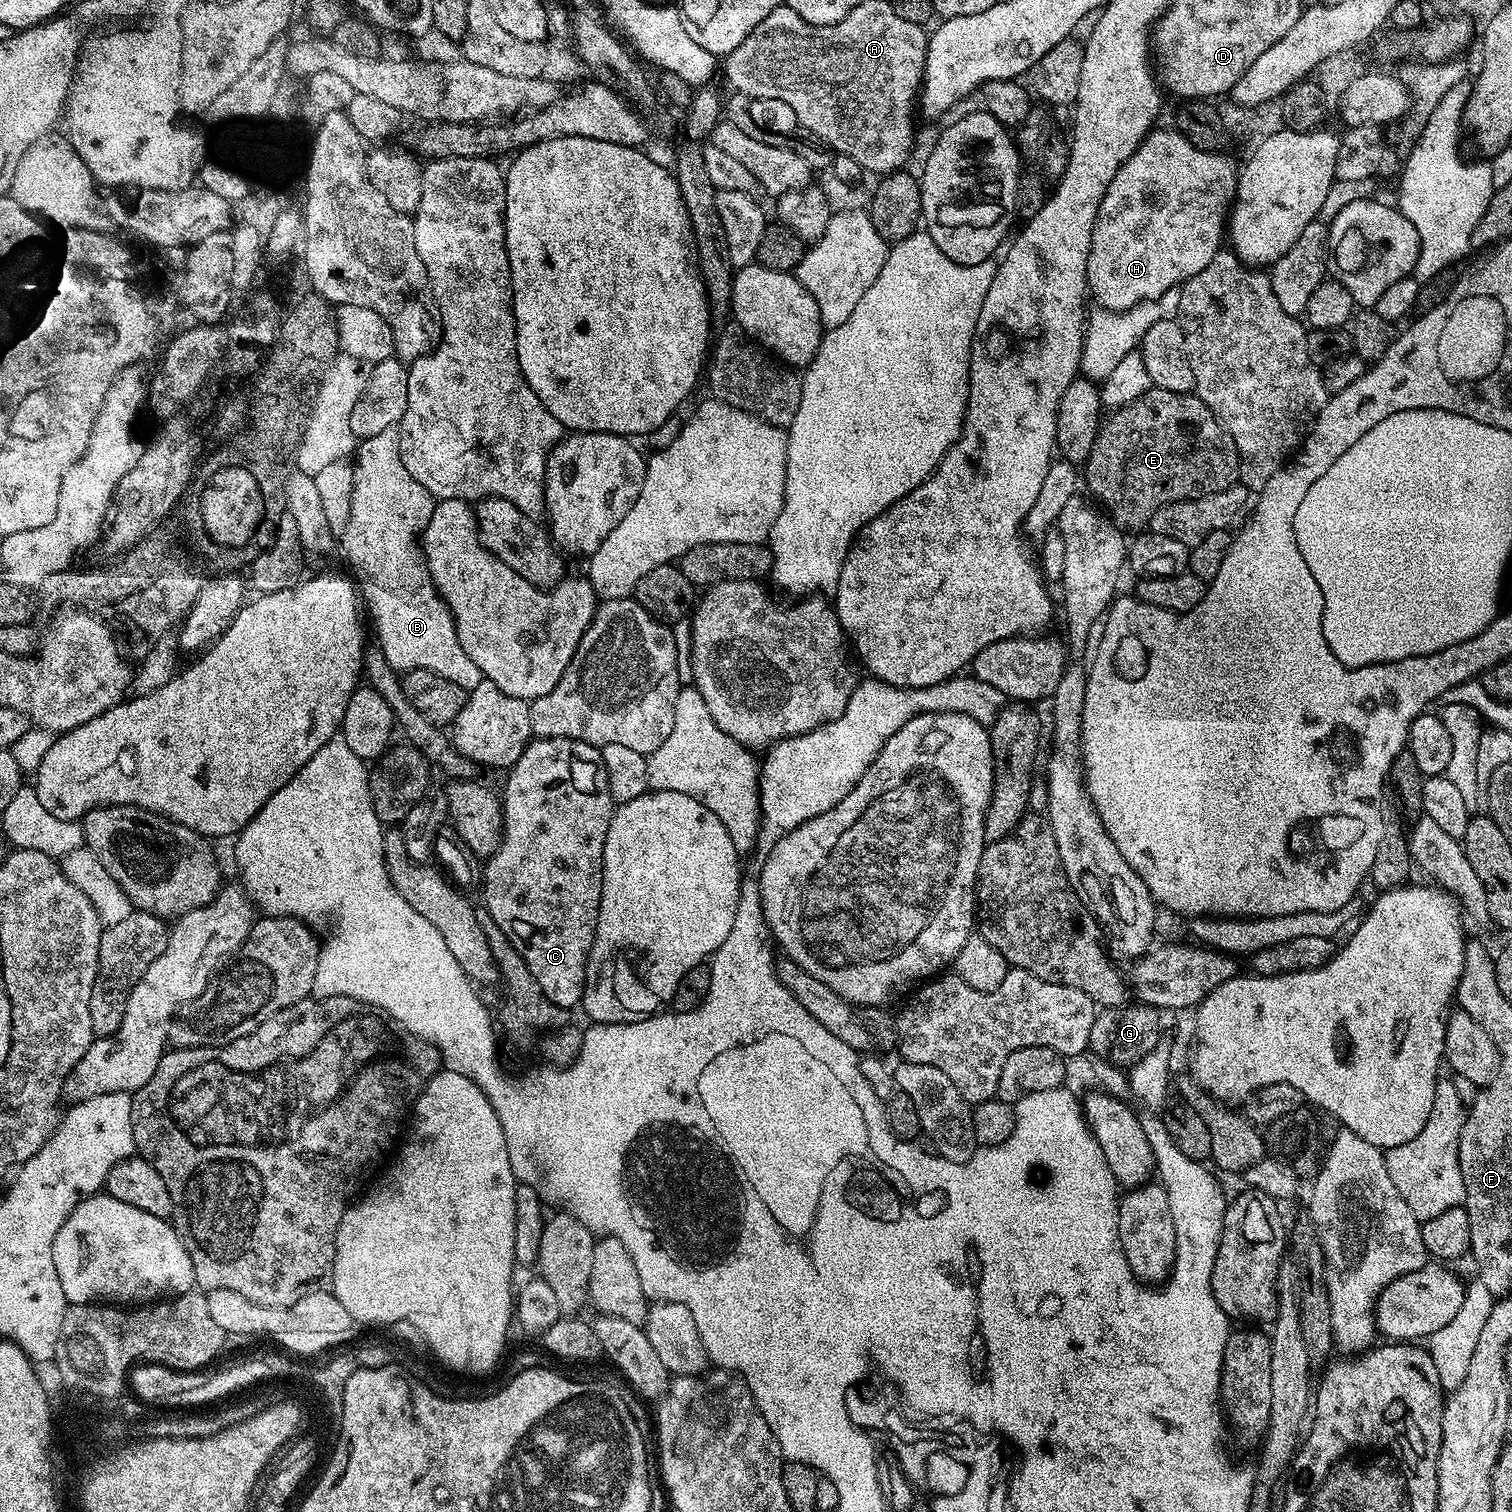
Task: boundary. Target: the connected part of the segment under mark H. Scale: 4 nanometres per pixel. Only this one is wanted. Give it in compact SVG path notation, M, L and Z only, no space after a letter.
M1153 130L1147 138L1134 150L1132 157L1123 164L1114 174L1114 182L1110 182L1110 190L1106 190L1106 198L1102 198L1102 206L1098 210L1096 225L1092 231L1092 245L1090 246L1090 258L1088 259L1088 287L1091 299L1101 304L1101 309L1109 312L1125 312L1142 300L1156 300L1162 294L1179 289L1185 280L1194 278L1198 270L1206 270L1212 259L1222 250L1220 239L1226 236L1226 221L1230 216L1230 209L1236 198L1236 178L1238 164L1224 152L1207 152L1198 150L1179 130L1172 132L1160 132Z

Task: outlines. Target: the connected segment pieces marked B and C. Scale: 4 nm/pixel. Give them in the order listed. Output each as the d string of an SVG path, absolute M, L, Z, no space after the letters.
M387 428L382 430L382 434L360 440L354 453L352 473L354 488L350 498L350 516L348 525L339 533L338 544L339 547L340 544L344 547L345 558L356 571L355 579L366 601L367 615L368 612L372 615L372 624L376 627L377 638L380 639L380 653L397 674L410 670L430 670L442 678L450 678L454 686L471 690L481 682L480 671L478 666L474 666L474 662L470 662L466 650L462 650L462 642L458 642L454 618L430 578L424 561L424 550L420 546L424 527L430 522L434 497L413 478L406 466L402 466L399 431L396 428Z
M550 738L542 740L533 739L527 750L518 758L518 762L507 769L508 781L504 784L504 796L502 792L502 807L504 818L502 831L500 833L500 845L496 852L487 857L485 868L482 868L482 884L484 880L484 904L492 915L492 920L512 939L511 947L520 953L520 957L526 962L534 982L554 1002L554 1006L572 1010L576 1004L579 1005L584 998L584 979L586 978L586 966L588 955L594 942L596 933L596 919L598 918L598 906L602 898L602 854L606 846L606 830L610 830L614 801L610 794L610 786L606 782L606 766L604 765L603 751L597 745L587 744L581 740L570 738Z

